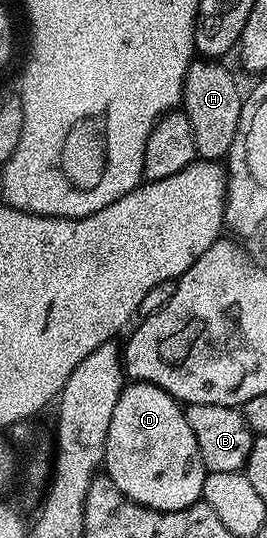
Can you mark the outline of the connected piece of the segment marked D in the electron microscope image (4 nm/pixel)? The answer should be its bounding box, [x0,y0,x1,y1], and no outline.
[102,382,206,511]

